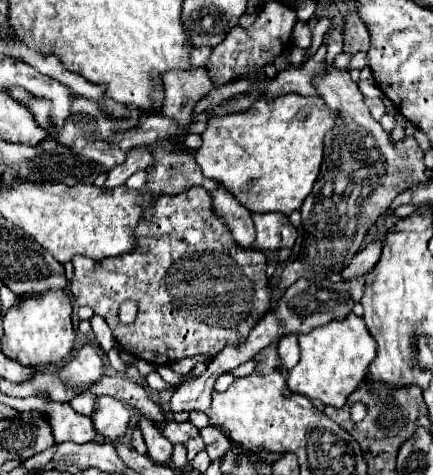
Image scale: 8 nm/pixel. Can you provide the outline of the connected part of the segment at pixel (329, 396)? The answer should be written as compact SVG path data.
M349 313L343 321L331 321L307 335L299 335L299 347L301 359L289 371L289 389L309 399L319 399L335 409L341 409L347 397L365 381L365 369L369 369L369 361L375 357L375 341L369 337L365 321L355 313Z

